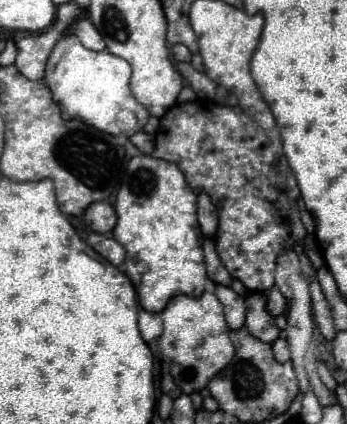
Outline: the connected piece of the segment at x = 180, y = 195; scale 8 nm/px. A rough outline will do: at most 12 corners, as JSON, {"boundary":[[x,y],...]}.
{"boundary":[[128,164],[112,232],[146,312],[206,286],[196,194]]}

